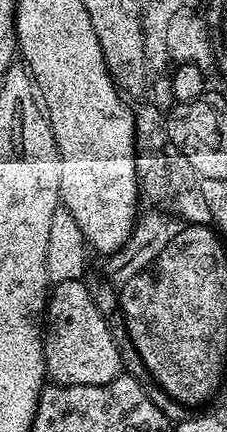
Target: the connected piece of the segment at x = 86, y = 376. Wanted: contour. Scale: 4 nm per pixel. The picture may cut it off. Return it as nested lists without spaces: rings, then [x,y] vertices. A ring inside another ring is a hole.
[[[69,280],[53,285],[48,296],[48,307],[44,317],[44,343],[42,353],[46,359],[46,375],[53,383],[68,386],[100,386],[123,375],[120,350],[108,330],[108,322],[96,310],[96,302],[88,295],[82,280]]]

